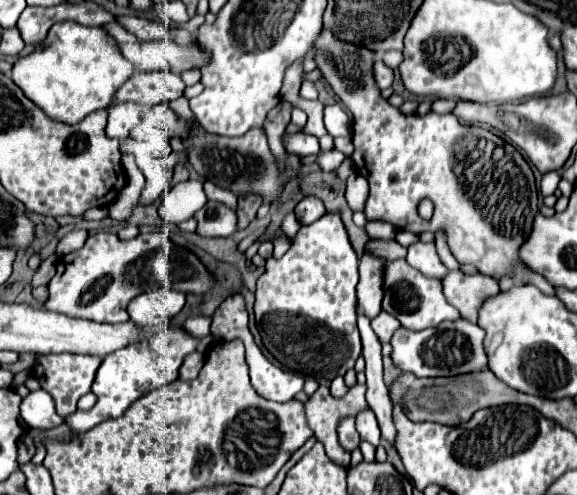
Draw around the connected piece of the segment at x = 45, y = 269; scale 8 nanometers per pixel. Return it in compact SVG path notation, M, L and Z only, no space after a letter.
M48 256L48 258L40 264L40 268L36 270L36 274L34 274L34 278L32 278L32 288L36 288L36 286L46 286L46 284L50 282L50 278L56 274L56 260L58 260L58 256Z

